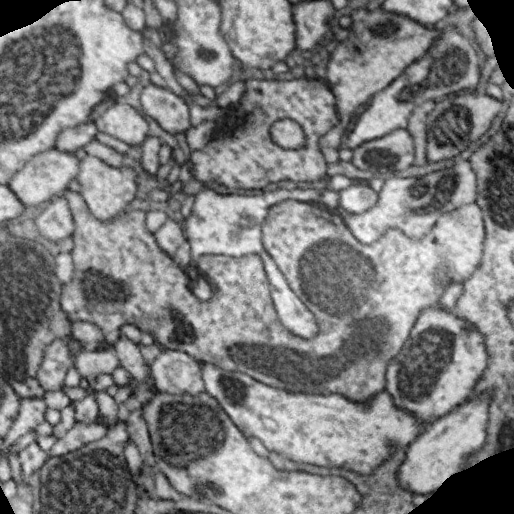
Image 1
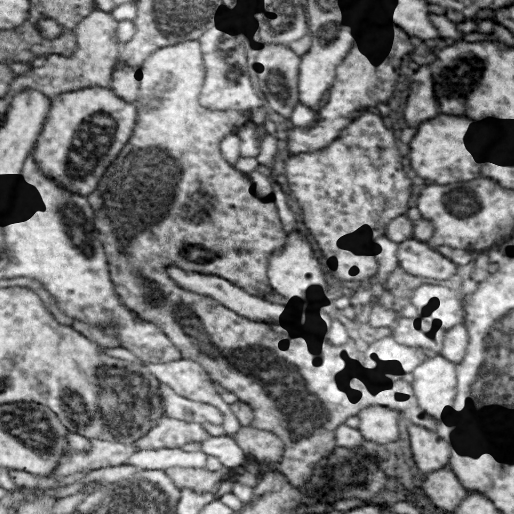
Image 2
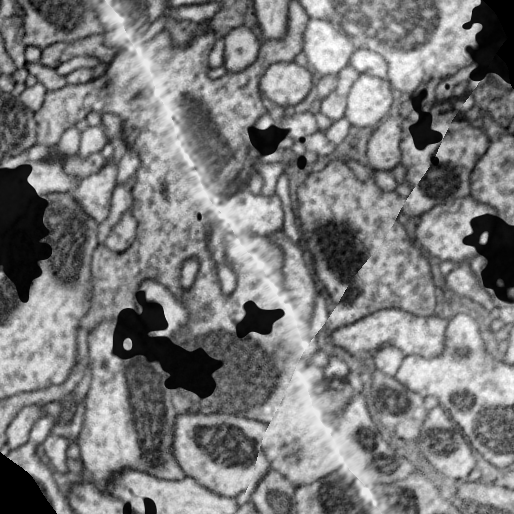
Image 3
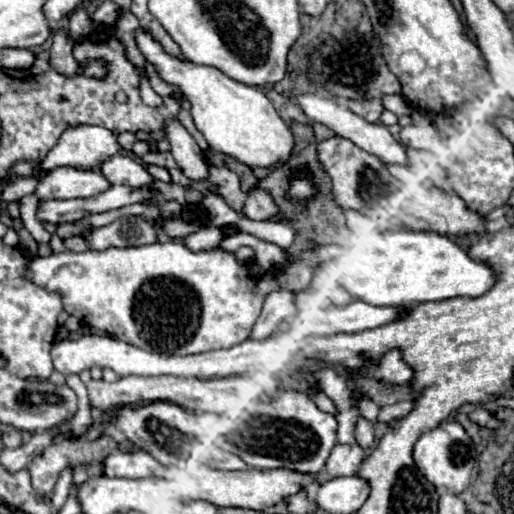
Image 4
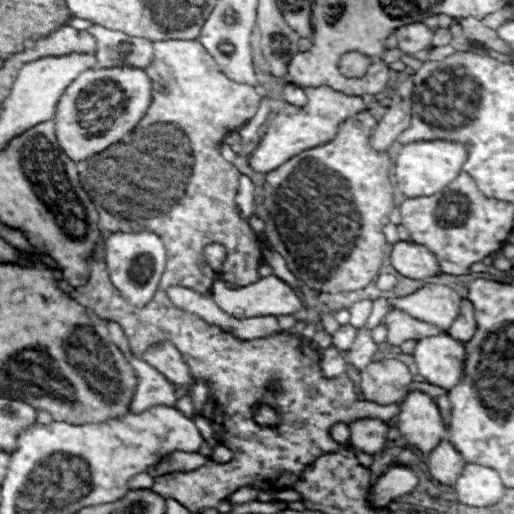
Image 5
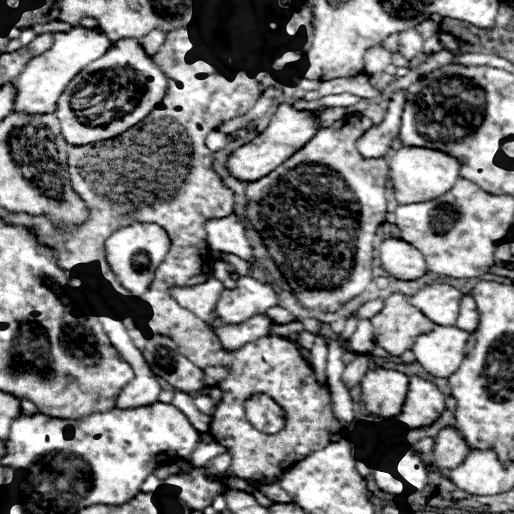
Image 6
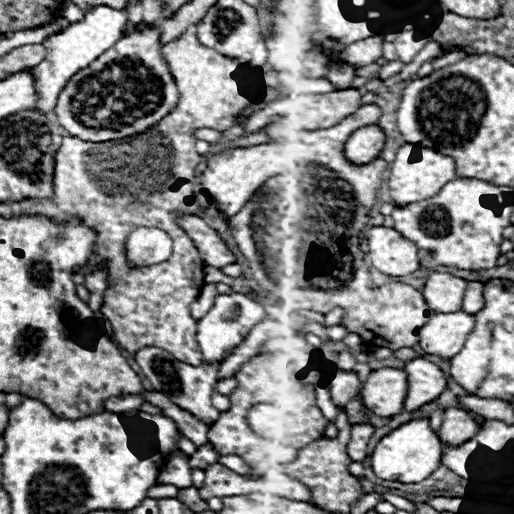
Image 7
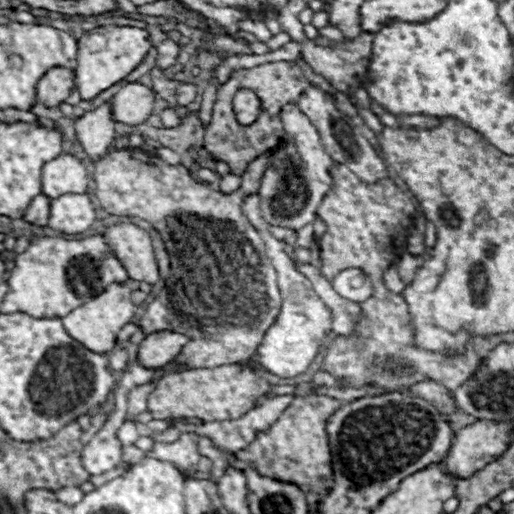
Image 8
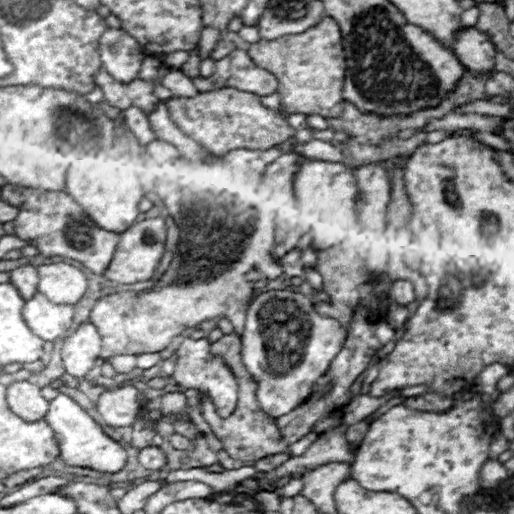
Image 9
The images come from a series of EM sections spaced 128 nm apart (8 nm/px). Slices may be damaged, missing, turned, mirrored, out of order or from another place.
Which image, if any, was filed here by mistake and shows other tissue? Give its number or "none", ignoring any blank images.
4

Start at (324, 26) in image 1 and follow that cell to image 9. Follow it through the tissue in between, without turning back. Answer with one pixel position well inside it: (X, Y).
(237, 171)

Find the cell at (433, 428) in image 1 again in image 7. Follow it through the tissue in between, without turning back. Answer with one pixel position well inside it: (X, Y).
(68, 51)

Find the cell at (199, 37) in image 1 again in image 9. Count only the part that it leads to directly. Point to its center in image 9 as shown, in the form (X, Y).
(53, 223)

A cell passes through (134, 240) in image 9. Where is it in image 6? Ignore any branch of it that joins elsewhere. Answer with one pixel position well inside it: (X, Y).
(402, 261)

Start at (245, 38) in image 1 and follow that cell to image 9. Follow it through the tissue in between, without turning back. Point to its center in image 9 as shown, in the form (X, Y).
(110, 197)

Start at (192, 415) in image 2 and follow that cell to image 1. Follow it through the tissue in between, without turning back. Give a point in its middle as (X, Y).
(130, 356)

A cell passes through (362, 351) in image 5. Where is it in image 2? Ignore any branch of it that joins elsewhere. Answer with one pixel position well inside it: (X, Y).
(381, 317)

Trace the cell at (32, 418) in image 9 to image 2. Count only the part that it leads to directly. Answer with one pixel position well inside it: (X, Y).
(443, 488)

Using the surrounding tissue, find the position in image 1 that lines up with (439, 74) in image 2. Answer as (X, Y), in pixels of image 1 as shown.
(325, 8)

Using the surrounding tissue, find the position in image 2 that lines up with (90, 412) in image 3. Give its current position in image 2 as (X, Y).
(17, 239)

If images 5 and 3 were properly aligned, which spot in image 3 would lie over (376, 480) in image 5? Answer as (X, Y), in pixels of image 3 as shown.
(208, 8)

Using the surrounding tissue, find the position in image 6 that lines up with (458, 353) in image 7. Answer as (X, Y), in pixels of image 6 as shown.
(457, 361)

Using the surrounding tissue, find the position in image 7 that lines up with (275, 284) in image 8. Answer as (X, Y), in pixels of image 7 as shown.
(238, 239)

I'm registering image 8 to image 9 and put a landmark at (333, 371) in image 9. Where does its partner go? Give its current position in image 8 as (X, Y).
(348, 147)

